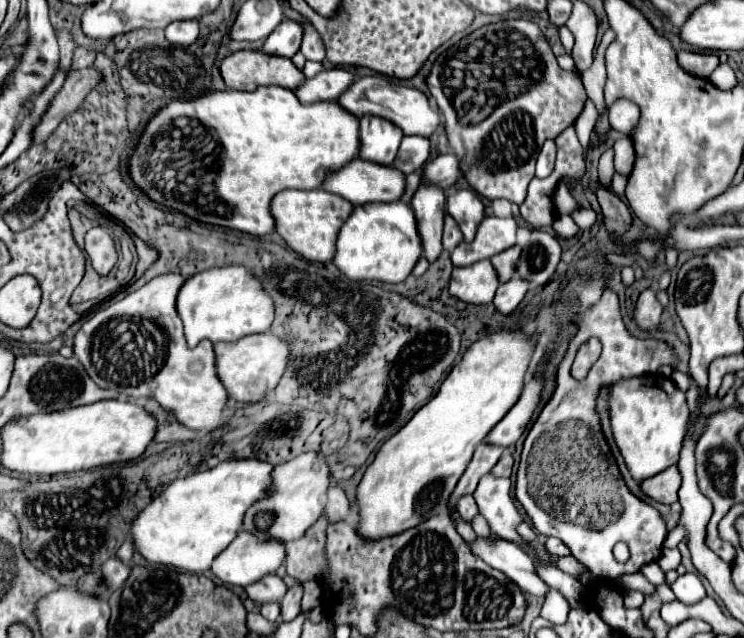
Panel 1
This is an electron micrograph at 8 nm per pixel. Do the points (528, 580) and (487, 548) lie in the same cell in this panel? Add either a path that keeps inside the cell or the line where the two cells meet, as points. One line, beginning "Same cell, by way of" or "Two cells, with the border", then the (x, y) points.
Same cell, by way of (503, 564)

